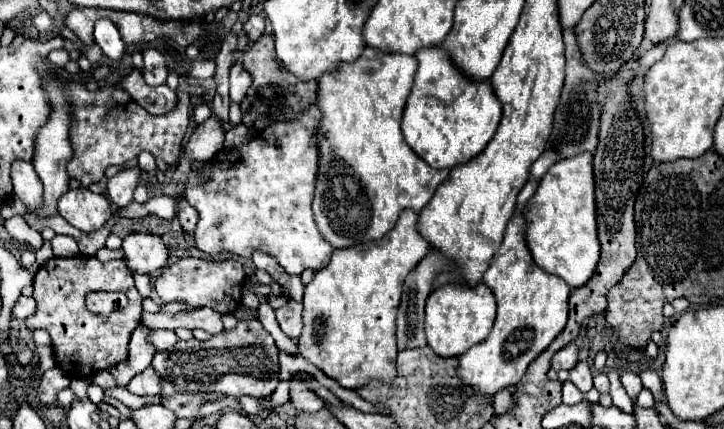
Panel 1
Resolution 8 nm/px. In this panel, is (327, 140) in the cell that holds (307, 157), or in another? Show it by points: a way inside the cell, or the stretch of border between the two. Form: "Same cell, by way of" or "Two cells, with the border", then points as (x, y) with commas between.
Two cells, with the border (315, 104), (320, 108), (322, 118), (319, 122), (318, 134), (315, 136), (315, 144), (319, 149), (319, 169), (317, 181), (315, 182), (314, 196)

